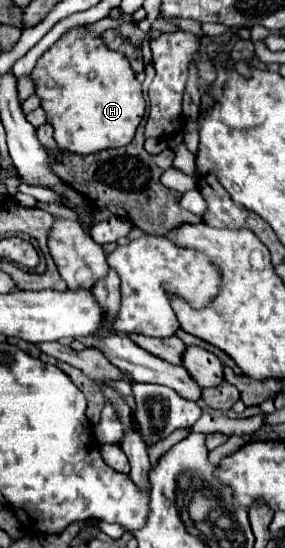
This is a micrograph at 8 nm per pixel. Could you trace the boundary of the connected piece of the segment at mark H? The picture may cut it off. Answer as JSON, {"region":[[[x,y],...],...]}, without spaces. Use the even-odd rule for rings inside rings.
{"region":[[[85,25],[73,27],[61,35],[61,39],[51,45],[37,61],[33,73],[35,95],[41,99],[41,107],[45,109],[49,125],[55,129],[53,139],[57,147],[73,155],[91,155],[103,149],[125,147],[133,139],[143,115],[145,115],[145,101],[141,83],[135,79],[135,73],[123,53],[111,51],[103,43],[103,35],[93,35],[85,29]]]}

